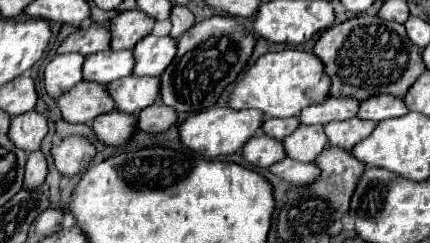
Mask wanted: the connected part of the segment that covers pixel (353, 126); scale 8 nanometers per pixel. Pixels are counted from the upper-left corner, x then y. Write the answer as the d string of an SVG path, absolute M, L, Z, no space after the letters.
M350 118L350 120L342 120L342 122L328 122L324 126L324 132L328 136L330 146L350 152L354 148L354 144L358 144L360 140L364 140L372 134L374 126L376 126L374 122Z

